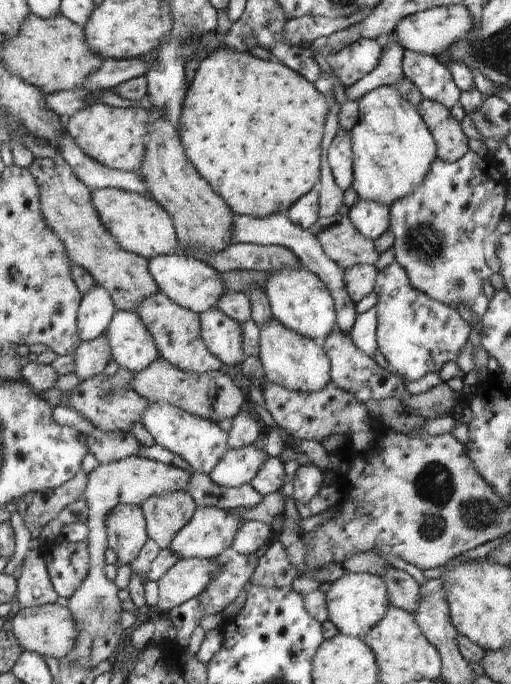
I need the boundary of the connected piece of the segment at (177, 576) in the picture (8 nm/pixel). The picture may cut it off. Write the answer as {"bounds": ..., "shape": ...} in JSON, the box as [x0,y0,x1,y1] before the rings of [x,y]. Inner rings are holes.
{"bounds":[159,558,222,616],"shape":[[[180,558],[159,580],[161,615],[168,616],[177,606],[200,596],[221,570],[222,563],[218,559]]]}

